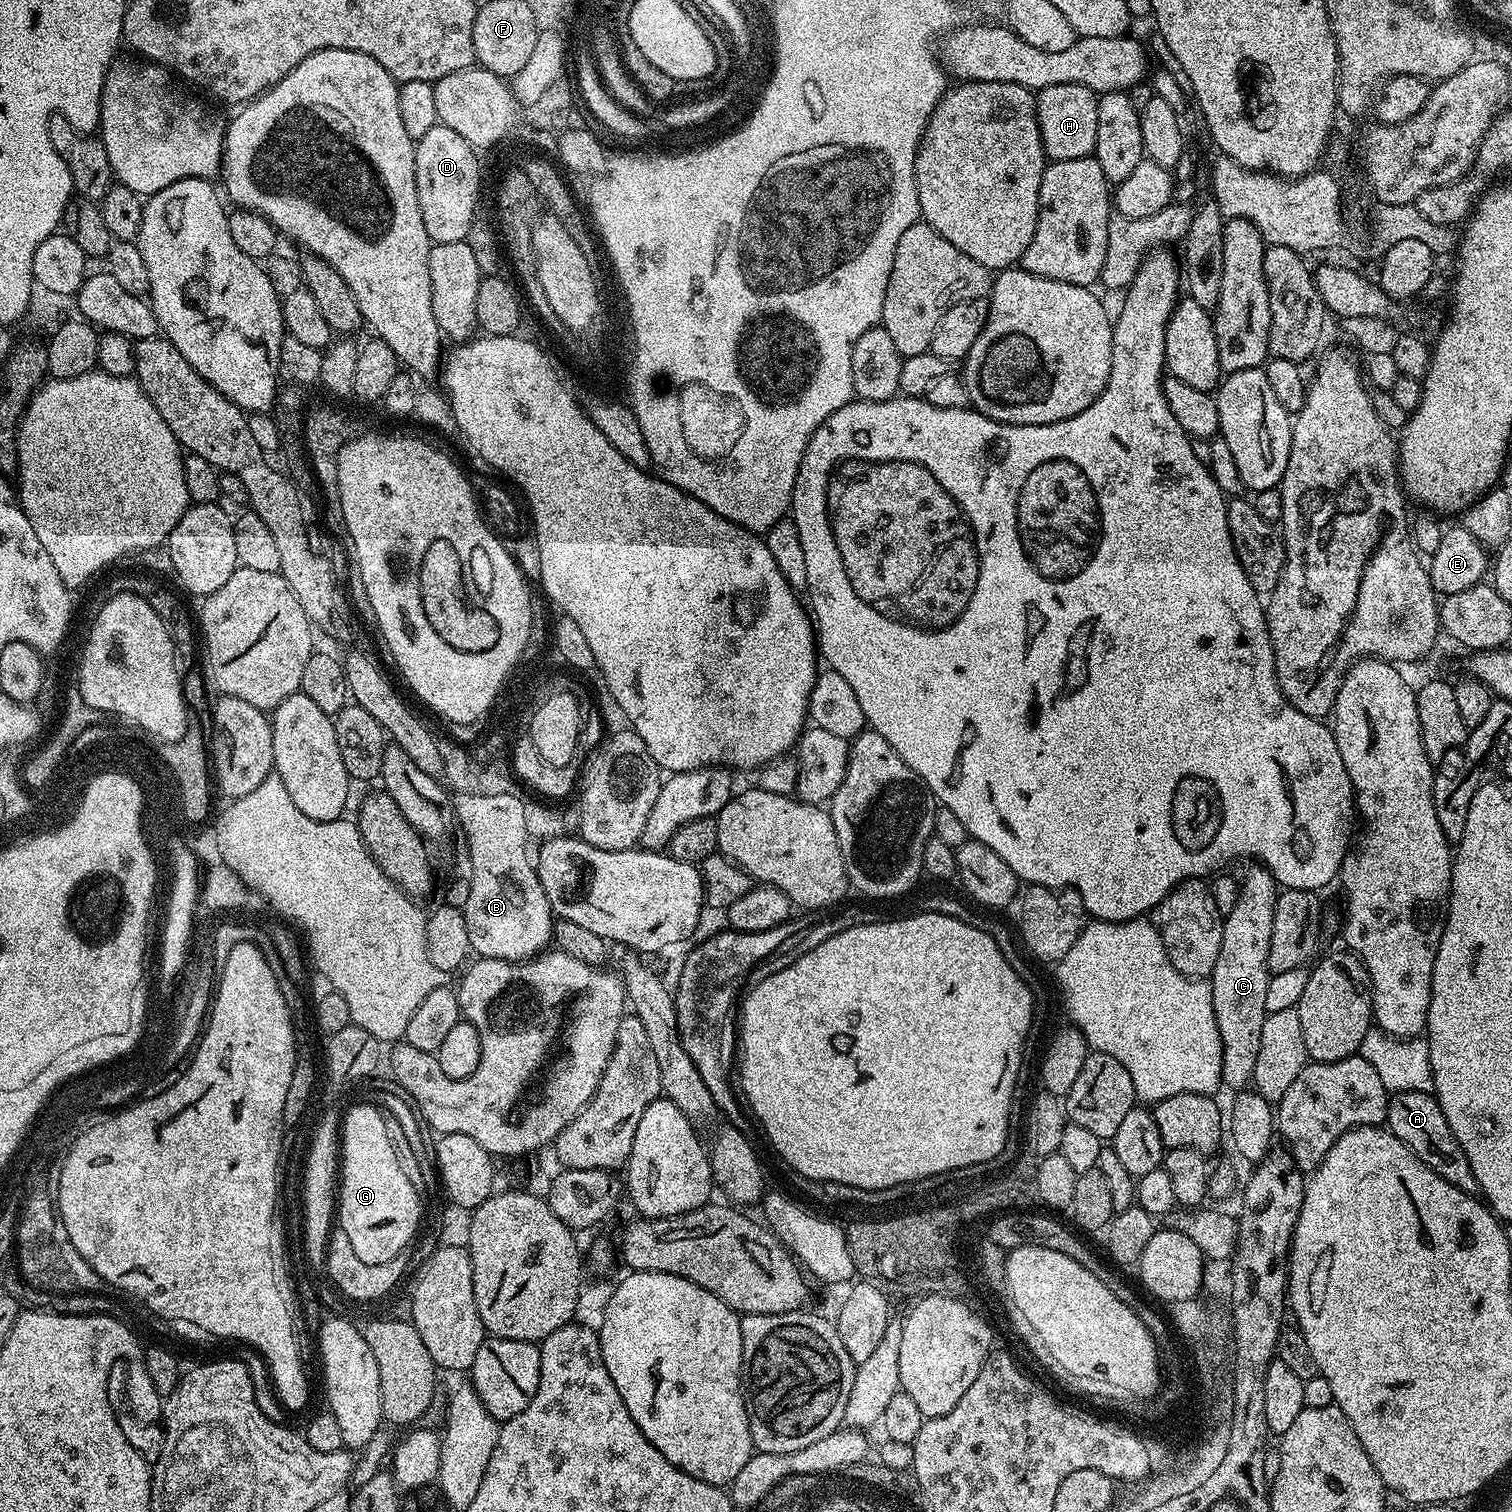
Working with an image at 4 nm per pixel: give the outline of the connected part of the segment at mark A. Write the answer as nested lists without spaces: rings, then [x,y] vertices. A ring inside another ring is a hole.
[[[1393,1092],[1388,1097],[1388,1131],[1393,1132],[1409,1150],[1414,1153],[1430,1170],[1437,1172],[1446,1182],[1458,1186],[1458,1190],[1469,1194],[1477,1191],[1476,1179],[1470,1170],[1470,1162],[1466,1154],[1462,1154],[1462,1146],[1454,1138],[1454,1130],[1450,1130],[1450,1122],[1446,1122],[1446,1114],[1442,1114],[1442,1106],[1438,1106],[1432,1092]]]

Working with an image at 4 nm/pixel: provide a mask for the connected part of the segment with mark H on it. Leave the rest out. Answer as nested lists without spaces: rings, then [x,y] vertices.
[[[1063,84],[1046,86],[1035,93],[1036,121],[1042,138],[1045,157],[1073,160],[1095,153],[1098,142],[1098,96],[1086,86]]]

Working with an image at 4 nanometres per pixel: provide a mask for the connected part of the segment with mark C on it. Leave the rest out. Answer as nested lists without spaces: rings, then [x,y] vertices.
[[[1255,867],[1242,876],[1234,910],[1230,910],[1223,917],[1221,950],[1210,975],[1214,1018],[1218,1022],[1218,1034],[1222,1038],[1220,1079],[1225,1085],[1229,1084],[1232,1090],[1240,1090],[1253,1083],[1266,1015],[1266,986],[1270,975],[1270,930],[1274,930],[1274,906],[1278,885],[1267,868]]]

